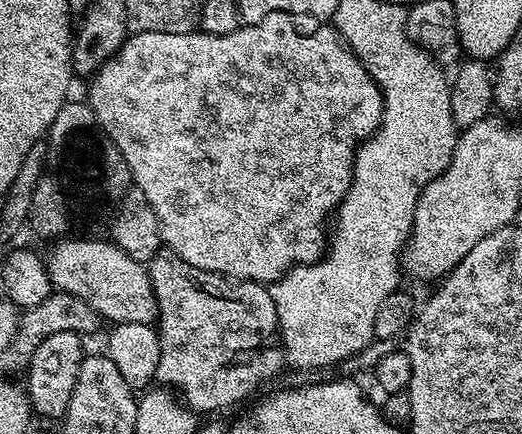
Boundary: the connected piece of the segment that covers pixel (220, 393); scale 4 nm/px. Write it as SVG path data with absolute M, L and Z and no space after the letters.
M166 247L153 255L147 265L147 274L153 283L159 308L157 332L161 359L157 363L155 381L168 390L178 391L188 409L199 415L227 409L245 400L258 385L265 384L279 368L284 368L277 307L268 286L258 285L255 281L233 281L217 273L201 271L201 267L185 263L185 259Z

